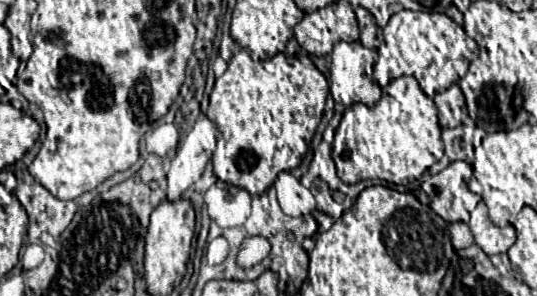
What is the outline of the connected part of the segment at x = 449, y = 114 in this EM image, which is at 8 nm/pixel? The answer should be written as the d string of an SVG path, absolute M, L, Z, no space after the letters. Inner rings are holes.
M451 85L443 93L435 95L435 105L439 111L441 127L456 128L467 124L470 119L465 103L465 97L459 85Z

